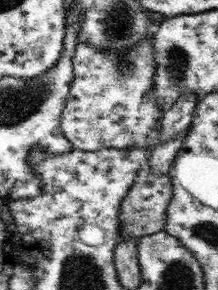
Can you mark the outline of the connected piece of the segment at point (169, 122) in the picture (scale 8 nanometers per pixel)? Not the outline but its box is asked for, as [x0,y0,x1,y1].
[160,92,198,141]

